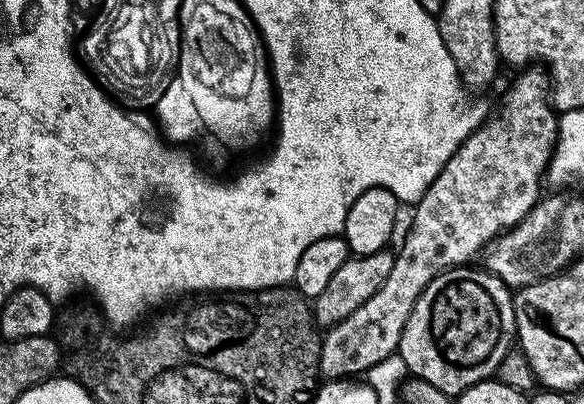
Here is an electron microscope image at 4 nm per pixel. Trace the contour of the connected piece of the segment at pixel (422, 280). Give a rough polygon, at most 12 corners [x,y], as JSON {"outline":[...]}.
{"outline":[[527,67],[413,205],[392,274],[325,329],[318,371],[395,355],[428,282],[538,204],[558,144]]}

